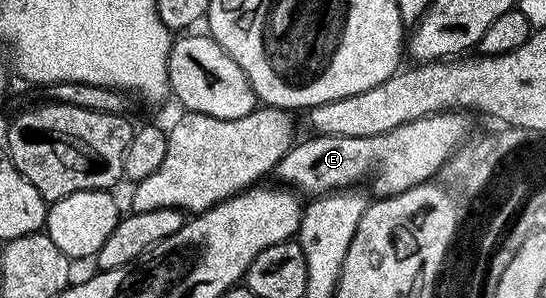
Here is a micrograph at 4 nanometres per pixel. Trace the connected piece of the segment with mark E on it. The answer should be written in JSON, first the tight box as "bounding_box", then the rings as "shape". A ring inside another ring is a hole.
{"bounding_box":[274,112,469,196],"shape":[[[464,112],[428,114],[378,136],[316,134],[292,145],[276,165],[274,174],[284,181],[281,183],[285,187],[307,196],[343,191],[373,175],[376,176],[372,182],[373,195],[397,194],[420,182],[435,179],[443,171],[446,161],[469,137],[468,118]]]}

